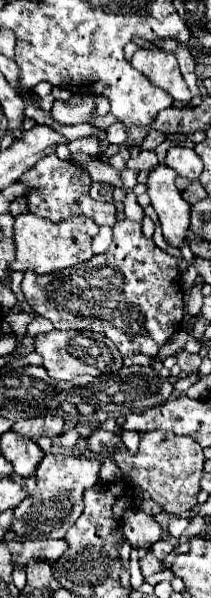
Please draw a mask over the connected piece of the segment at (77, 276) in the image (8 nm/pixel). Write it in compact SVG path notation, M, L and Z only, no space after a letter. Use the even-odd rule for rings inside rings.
M118 220L112 232L110 248L88 262L46 276L24 272L26 304L48 318L56 330L100 332L118 346L122 356L156 356L184 318L178 260L148 240L138 222Z

